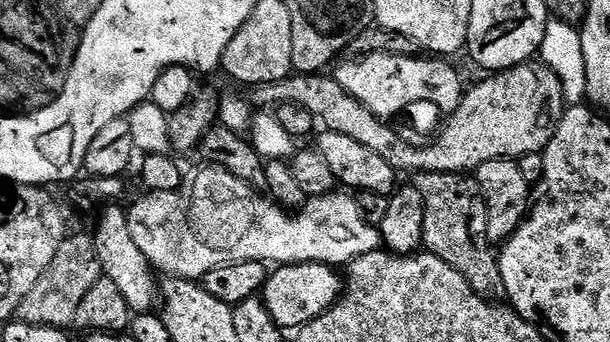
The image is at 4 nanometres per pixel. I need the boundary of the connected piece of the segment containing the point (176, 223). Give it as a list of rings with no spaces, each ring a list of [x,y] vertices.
[[[208,164],[203,168],[205,170],[198,171],[193,178],[185,177],[179,190],[145,193],[145,198],[138,199],[127,211],[134,243],[157,271],[165,270],[165,275],[202,280],[211,270],[239,262],[285,266],[295,266],[298,262],[323,262],[325,266],[344,268],[358,256],[381,249],[382,235],[377,223],[364,215],[363,208],[351,198],[351,193],[333,192],[309,197],[303,206],[289,212],[257,187],[238,180],[238,176],[220,166]]]

